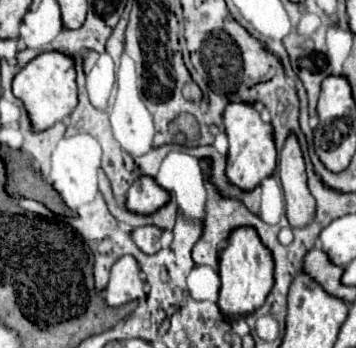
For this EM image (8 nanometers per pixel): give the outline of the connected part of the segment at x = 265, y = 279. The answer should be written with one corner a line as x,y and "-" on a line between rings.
236,227
230,231
228,245
220,253
220,301
218,307
230,321
232,317
242,317
254,313
264,305
266,295
274,285
274,257
272,251
262,243
254,227

